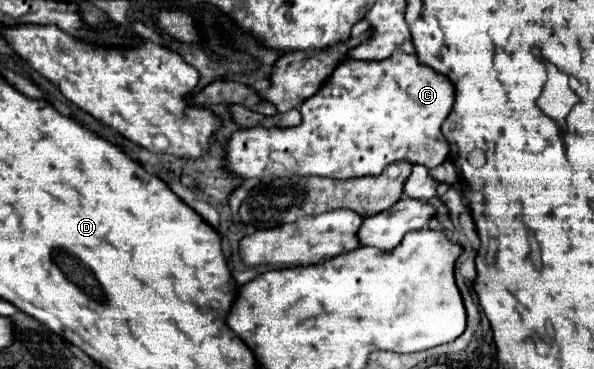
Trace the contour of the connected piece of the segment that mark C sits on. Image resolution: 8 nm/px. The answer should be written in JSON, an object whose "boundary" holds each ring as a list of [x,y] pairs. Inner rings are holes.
{"boundary":[[[396,51],[396,55],[382,61],[354,61],[344,59],[336,71],[330,75],[328,83],[302,105],[300,127],[280,127],[280,129],[242,129],[236,131],[226,147],[228,169],[244,179],[252,177],[296,177],[296,175],[320,175],[332,179],[356,179],[366,175],[380,175],[382,169],[396,161],[420,163],[434,169],[446,161],[450,155],[450,145],[444,139],[440,125],[448,117],[454,105],[454,85],[446,75],[436,73],[418,63],[416,55]]]}

